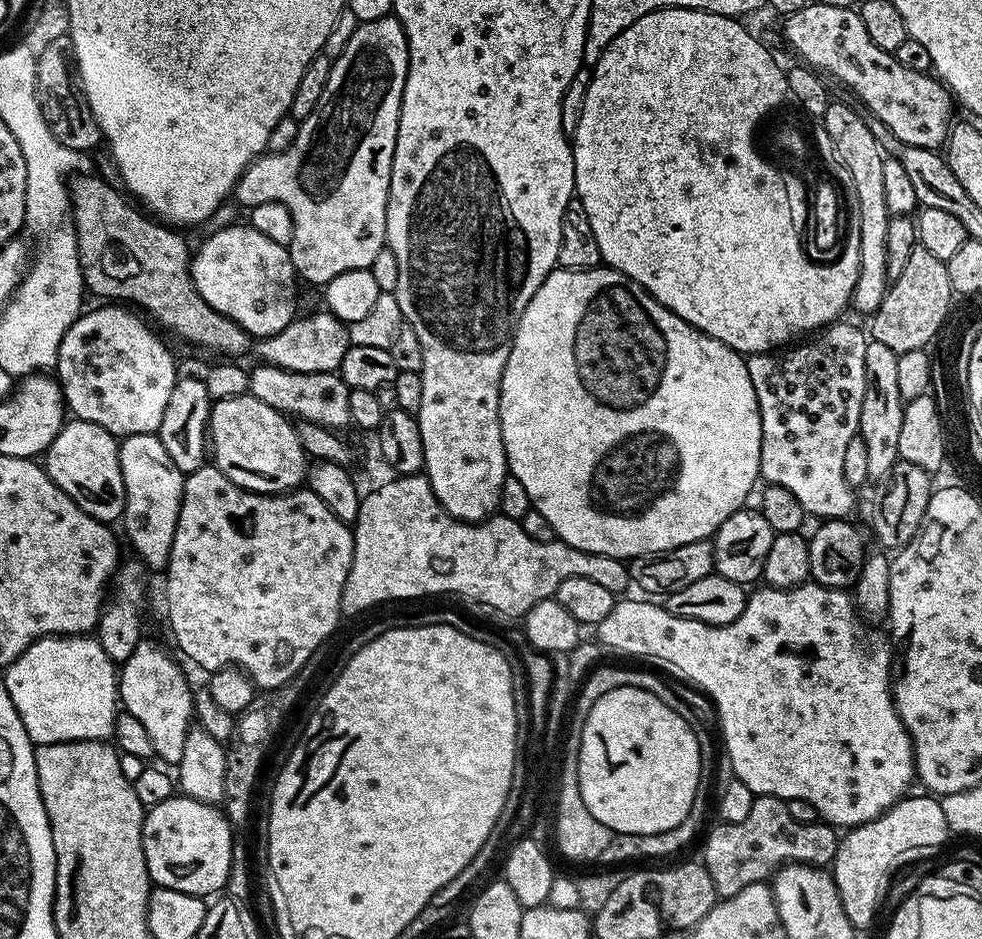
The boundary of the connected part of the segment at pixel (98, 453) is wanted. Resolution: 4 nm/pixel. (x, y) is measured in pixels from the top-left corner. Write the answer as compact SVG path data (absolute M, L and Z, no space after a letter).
M69 419L62 430L58 430L58 438L50 442L42 457L42 467L48 477L86 514L105 522L119 521L123 517L126 486L122 482L120 445L117 437L102 430L102 426Z

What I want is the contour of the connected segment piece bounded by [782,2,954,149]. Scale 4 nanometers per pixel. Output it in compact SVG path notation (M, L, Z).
M808 2L805 3L802 10L798 10L794 14L783 17L782 24L784 24L784 36L788 39L789 46L792 47L802 59L804 59L801 61L803 61L805 65L811 66L813 69L819 70L821 73L827 74L829 77L832 75L836 80L844 80L845 86L852 88L853 94L869 108L867 111L871 113L871 115L878 117L878 119L899 138L899 140L906 142L910 146L922 146L923 148L934 149L939 149L941 145L947 141L948 133L954 123L954 117L952 117L952 104L954 105L954 97L952 93L949 92L947 86L944 85L944 81L927 72L908 70L906 66L902 66L902 62L896 60L893 53L882 50L878 46L874 46L874 41L870 38L870 34L866 34L866 26L862 26L862 18L855 7L843 8L842 6L818 6L815 2Z

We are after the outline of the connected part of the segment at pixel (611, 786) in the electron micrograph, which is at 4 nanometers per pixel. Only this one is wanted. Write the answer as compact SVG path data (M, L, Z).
M622 686L620 689L610 690L602 698L598 698L594 702L593 708L589 710L589 716L585 720L585 725L582 726L577 776L582 799L598 822L608 827L615 834L622 836L655 838L663 831L673 830L690 814L691 807L694 805L695 791L698 790L698 784L702 779L700 775L700 743L694 730L686 722L684 713L675 712L670 706L666 706L666 702L662 702L662 698L654 698L654 694L650 694L650 690L638 690L634 686Z

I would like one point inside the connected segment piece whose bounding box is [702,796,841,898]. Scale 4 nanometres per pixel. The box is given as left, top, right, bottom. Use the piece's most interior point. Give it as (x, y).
(738, 854)

